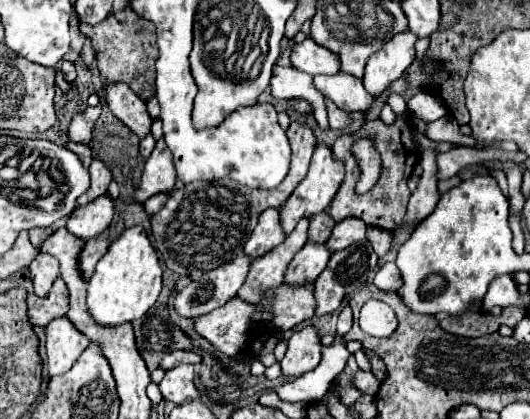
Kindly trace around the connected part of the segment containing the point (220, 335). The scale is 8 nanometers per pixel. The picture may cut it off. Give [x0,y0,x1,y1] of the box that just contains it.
[194,297,254,357]

